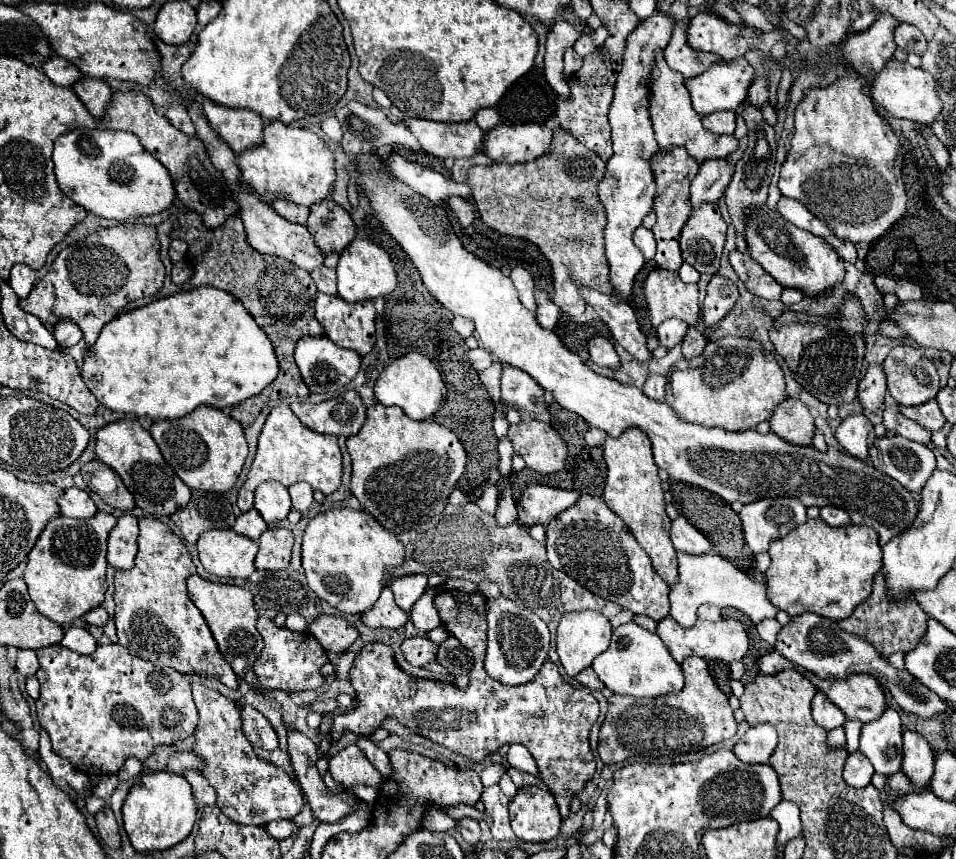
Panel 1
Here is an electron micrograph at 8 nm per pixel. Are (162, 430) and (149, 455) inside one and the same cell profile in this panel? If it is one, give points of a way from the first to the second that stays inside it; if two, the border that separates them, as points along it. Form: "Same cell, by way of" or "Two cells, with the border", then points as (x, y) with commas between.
Two cells, with the border (149, 431), (167, 465), (192, 490)

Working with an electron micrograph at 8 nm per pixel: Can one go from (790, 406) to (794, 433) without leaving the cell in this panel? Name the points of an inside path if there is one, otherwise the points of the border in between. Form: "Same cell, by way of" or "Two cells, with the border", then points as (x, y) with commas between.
Same cell, by way of (798, 420)

